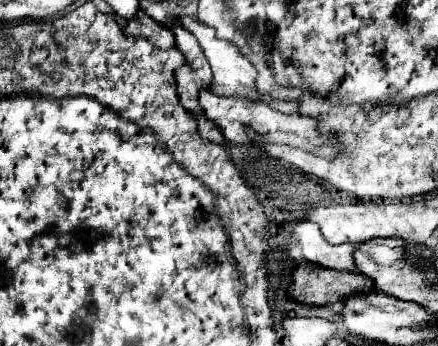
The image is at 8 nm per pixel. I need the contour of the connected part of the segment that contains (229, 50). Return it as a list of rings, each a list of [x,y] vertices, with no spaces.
[[[179,16],[179,22],[183,24],[185,30],[189,30],[197,40],[199,40],[199,46],[203,48],[209,64],[211,64],[211,70],[213,70],[213,82],[211,82],[211,92],[215,94],[223,94],[223,96],[245,96],[245,98],[251,98],[251,100],[263,100],[267,104],[273,104],[269,96],[259,96],[255,92],[255,68],[241,56],[239,48],[233,46],[231,42],[225,42],[225,40],[219,40],[215,36],[215,30],[189,18],[189,16]]]

